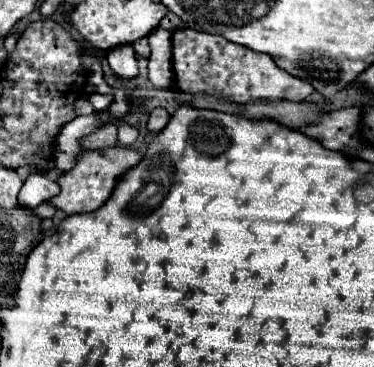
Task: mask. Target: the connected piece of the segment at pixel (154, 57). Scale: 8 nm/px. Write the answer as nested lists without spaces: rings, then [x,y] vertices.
[[[162,27],[154,29],[154,31],[148,35],[148,43],[150,43],[150,49],[152,49],[152,53],[150,53],[150,59],[148,59],[148,79],[152,81],[152,85],[156,85],[156,87],[164,87],[164,89],[172,87],[172,83],[174,83],[171,40],[172,33],[170,31],[166,31],[166,29],[162,29]]]

